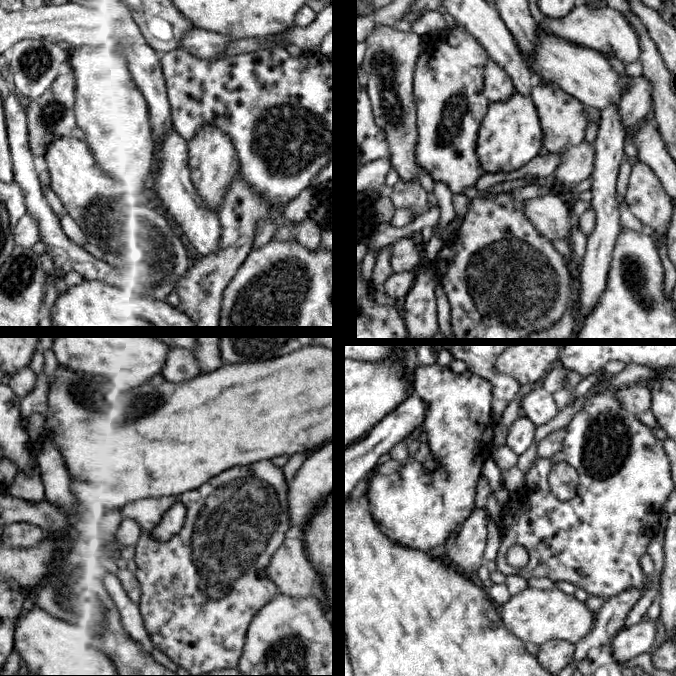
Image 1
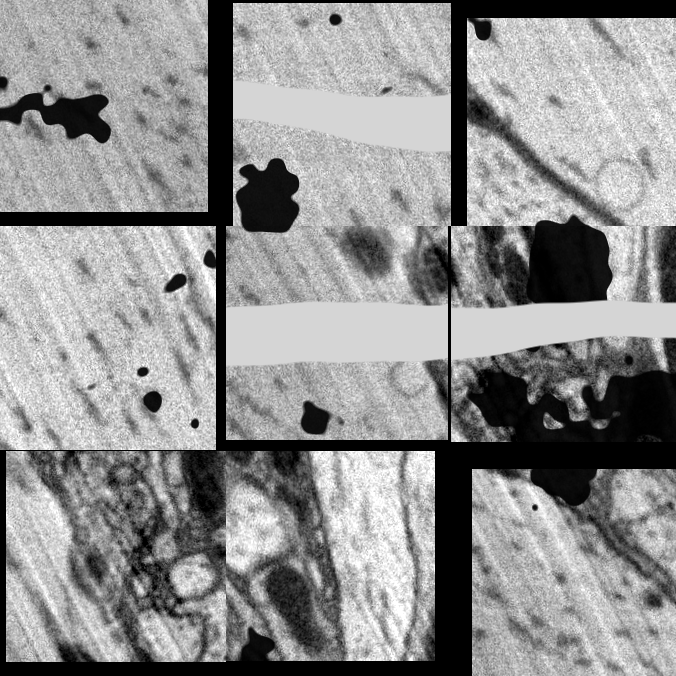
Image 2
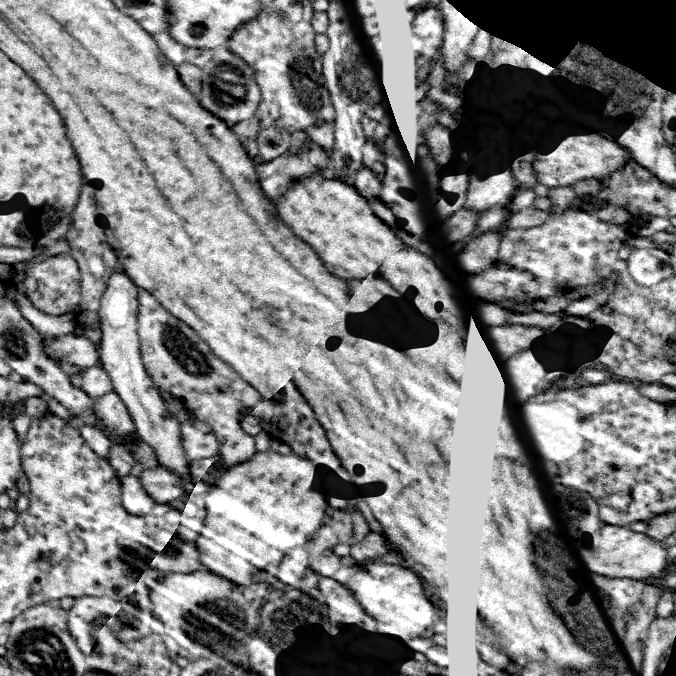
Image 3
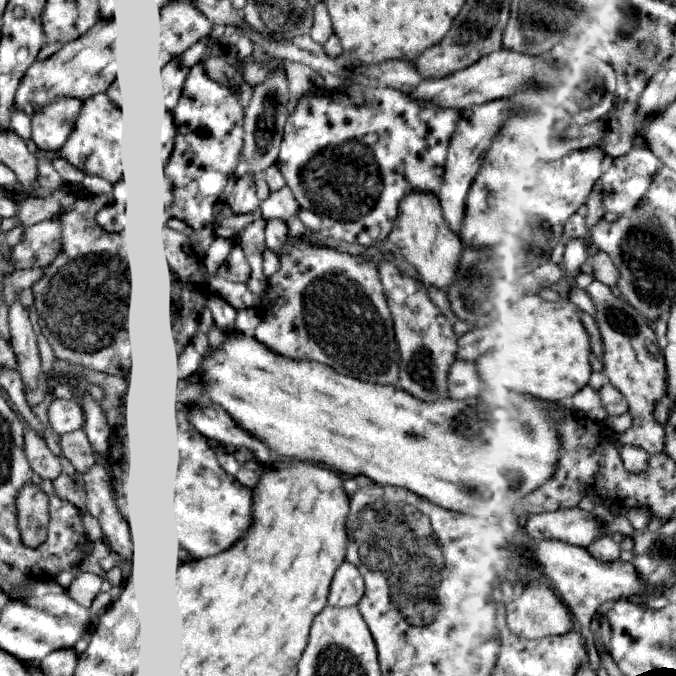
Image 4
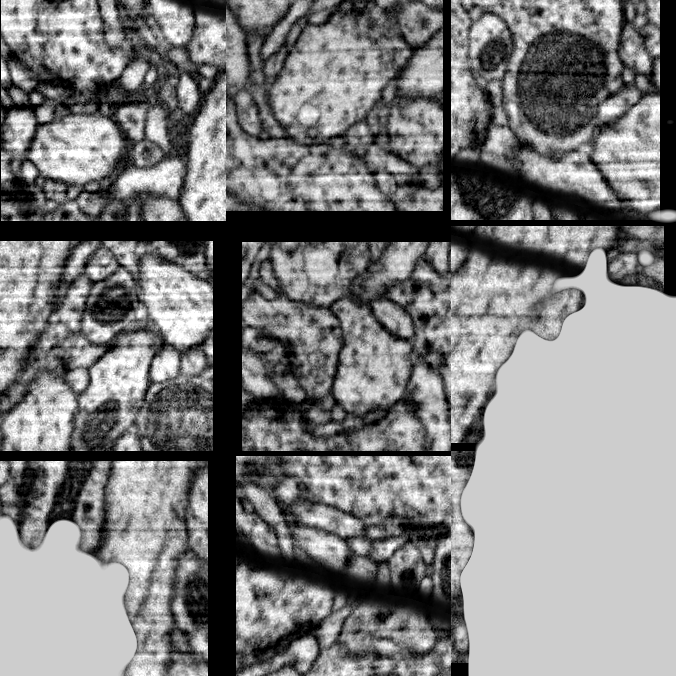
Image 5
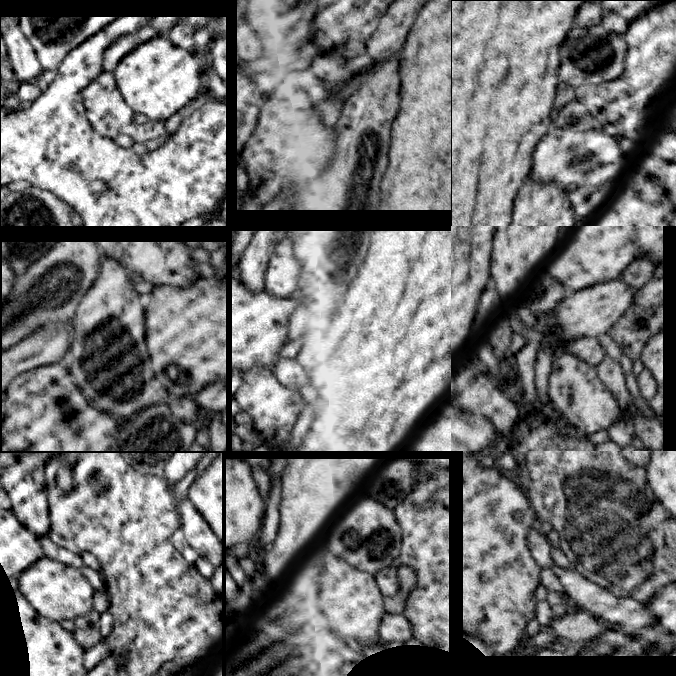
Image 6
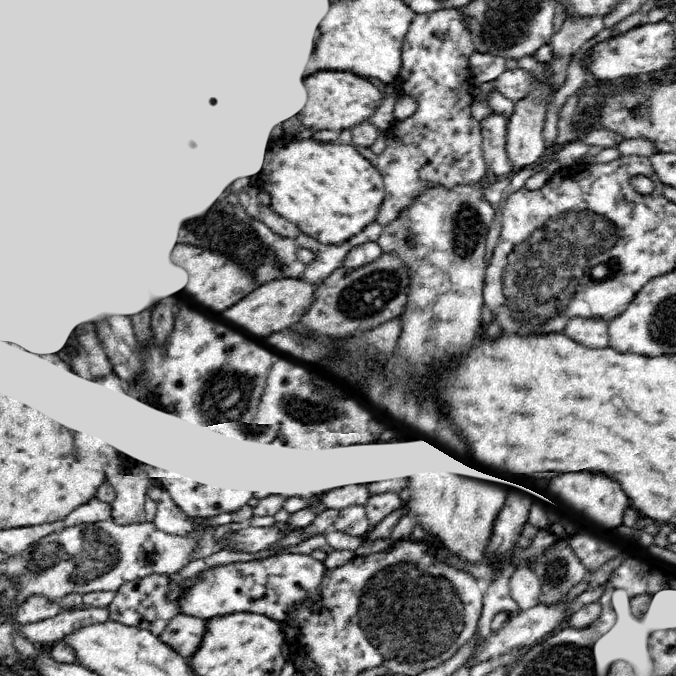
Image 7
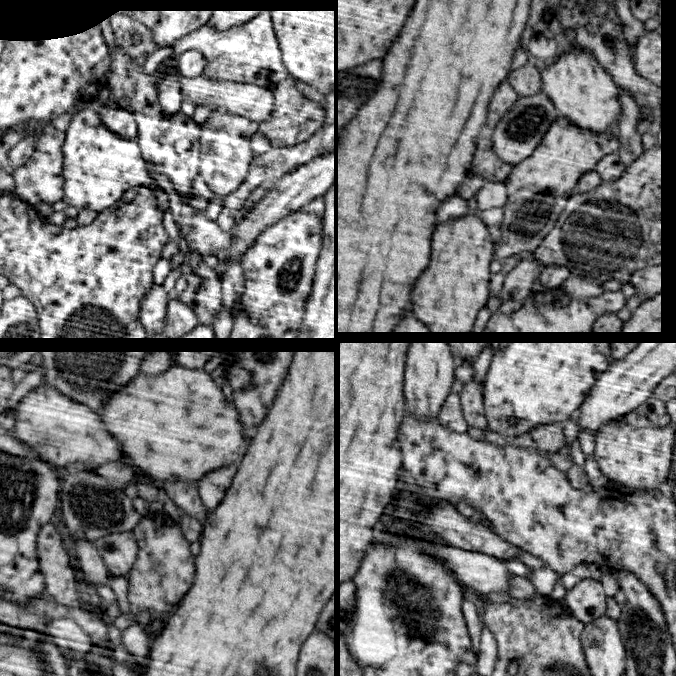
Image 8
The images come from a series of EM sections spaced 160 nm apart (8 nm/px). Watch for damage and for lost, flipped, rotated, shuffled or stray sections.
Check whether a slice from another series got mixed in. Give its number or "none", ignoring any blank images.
2

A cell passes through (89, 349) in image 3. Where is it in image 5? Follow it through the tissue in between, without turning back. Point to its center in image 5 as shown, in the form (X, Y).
(465, 455)

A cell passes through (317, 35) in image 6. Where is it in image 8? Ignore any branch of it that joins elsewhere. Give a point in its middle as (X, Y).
(293, 119)

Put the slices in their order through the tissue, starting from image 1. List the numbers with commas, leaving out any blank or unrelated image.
1, 4, 7, 5, 8, 3, 6

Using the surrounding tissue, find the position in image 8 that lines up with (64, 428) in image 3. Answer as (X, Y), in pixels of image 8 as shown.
(169, 215)

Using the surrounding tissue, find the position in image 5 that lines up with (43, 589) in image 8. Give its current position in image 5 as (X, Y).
(99, 55)

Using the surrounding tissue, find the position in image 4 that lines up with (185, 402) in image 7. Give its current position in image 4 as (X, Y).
(353, 149)

